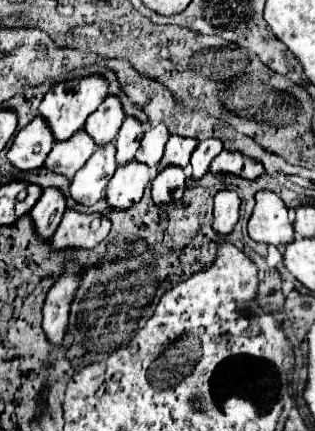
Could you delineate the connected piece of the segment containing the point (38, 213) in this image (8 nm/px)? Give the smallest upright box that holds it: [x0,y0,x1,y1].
[30,188,66,240]

